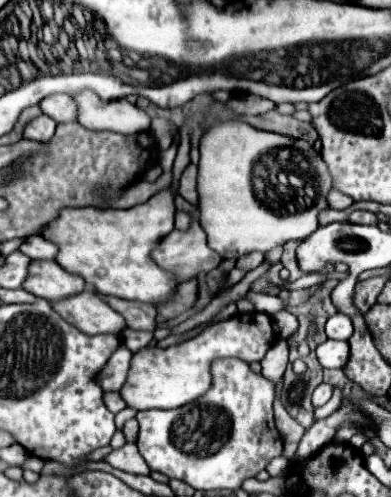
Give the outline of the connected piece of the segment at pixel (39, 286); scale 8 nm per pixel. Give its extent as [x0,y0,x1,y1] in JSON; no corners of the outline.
[22,260,86,302]

